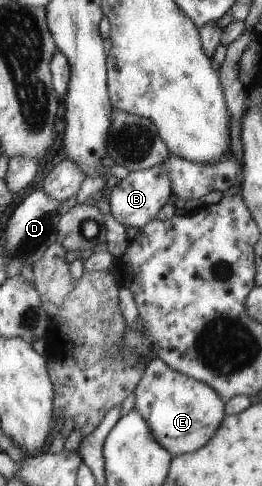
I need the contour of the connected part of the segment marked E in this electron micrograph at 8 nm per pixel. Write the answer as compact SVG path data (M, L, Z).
M155 355L148 362L135 393L135 408L147 419L155 438L173 458L208 445L226 420L226 402L218 391L207 383L171 370Z

